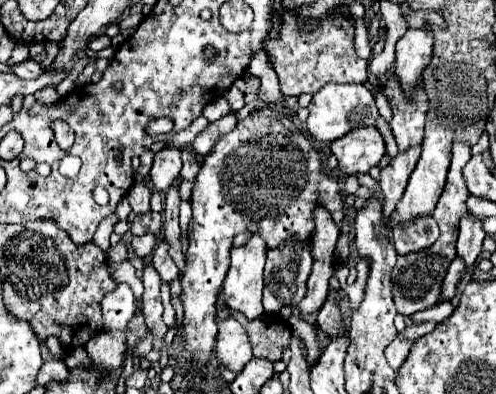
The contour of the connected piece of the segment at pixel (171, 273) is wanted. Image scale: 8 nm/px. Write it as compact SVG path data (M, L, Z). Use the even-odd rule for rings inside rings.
M161 241L153 253L153 267L157 269L157 273L161 275L161 279L165 283L171 283L175 277L179 277L179 269L175 265L175 261L169 255L169 243Z

